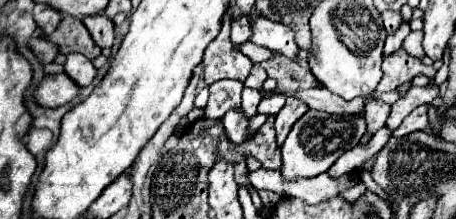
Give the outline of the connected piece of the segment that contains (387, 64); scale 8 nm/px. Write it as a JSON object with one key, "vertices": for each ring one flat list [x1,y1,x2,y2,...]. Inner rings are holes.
{"vertices":[[399,48,393,56,383,58,383,78,377,84,377,88,397,90,401,84,411,82,419,74,423,74,423,76,433,80,437,70,433,66,423,66,419,62,419,58,413,58,403,48]]}

